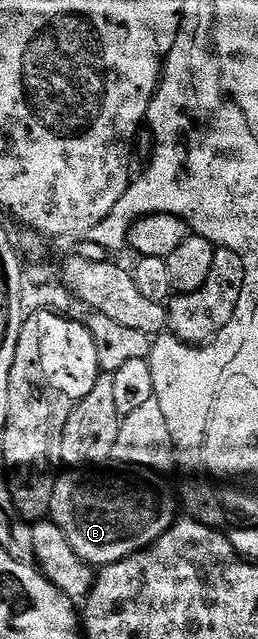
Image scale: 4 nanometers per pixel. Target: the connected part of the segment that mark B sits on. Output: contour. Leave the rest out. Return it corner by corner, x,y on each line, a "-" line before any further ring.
135,464
110,467
70,470
67,476
59,475
54,482
49,519
64,530
64,538
72,542
72,550
91,566
115,564
142,552
155,544
179,515
165,475
155,475

